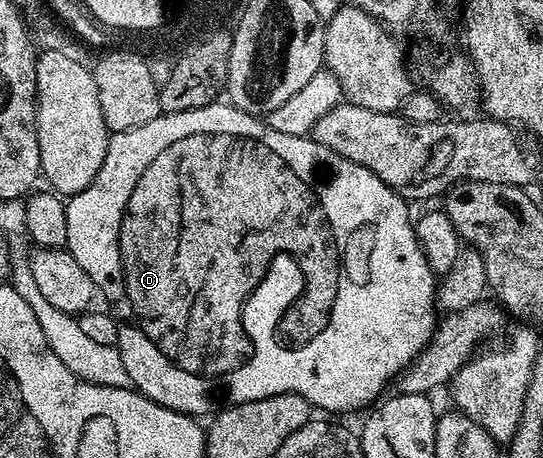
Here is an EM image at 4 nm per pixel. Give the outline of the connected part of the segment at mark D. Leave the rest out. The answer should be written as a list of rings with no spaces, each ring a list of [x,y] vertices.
[[[218,101],[207,104],[203,109],[162,113],[155,116],[151,121],[147,121],[147,125],[139,125],[135,129],[110,134],[109,152],[95,177],[95,181],[91,181],[91,185],[87,185],[87,189],[83,189],[77,195],[72,196],[65,208],[67,213],[67,249],[75,257],[75,261],[79,261],[79,265],[83,265],[83,269],[87,269],[87,277],[91,277],[91,281],[97,286],[98,292],[102,296],[106,295],[113,302],[111,311],[119,324],[119,337],[116,346],[121,351],[123,366],[127,369],[127,377],[131,377],[133,387],[141,394],[146,395],[148,399],[153,399],[159,405],[169,407],[173,411],[202,417],[201,415],[205,414],[208,416],[218,405],[246,403],[247,401],[266,399],[272,395],[282,395],[294,391],[296,395],[306,399],[310,408],[313,409],[322,407],[325,411],[357,411],[360,407],[366,406],[365,408],[368,408],[370,405],[376,404],[382,398],[383,392],[381,390],[389,382],[390,386],[429,346],[439,322],[439,300],[437,298],[439,279],[431,269],[423,249],[417,244],[415,223],[411,215],[409,219],[409,207],[410,204],[383,181],[379,181],[379,177],[375,177],[375,173],[371,173],[371,169],[360,167],[355,161],[347,161],[343,157],[339,157],[331,149],[314,143],[312,138],[279,133],[275,129],[271,129],[268,122],[262,121],[258,116],[248,115],[246,111],[239,110],[238,107],[234,107],[228,101]]]

